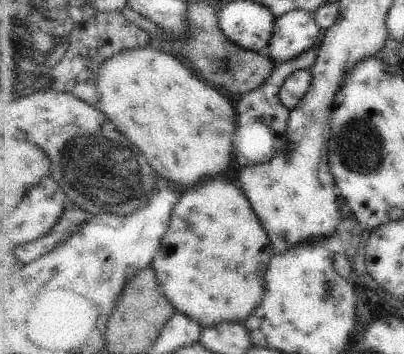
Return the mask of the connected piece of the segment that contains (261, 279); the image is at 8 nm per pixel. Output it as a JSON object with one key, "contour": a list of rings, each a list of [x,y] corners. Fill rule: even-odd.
{"contour":[[[225,175],[210,178],[204,186],[198,186],[194,190],[184,188],[173,214],[171,230],[167,238],[164,238],[162,249],[153,263],[160,283],[163,284],[164,294],[172,300],[178,312],[198,320],[204,329],[229,321],[248,323],[258,306],[264,302],[268,286],[266,272],[272,258],[275,258],[270,234],[252,208],[245,189],[238,188],[232,181],[232,175]]]}

